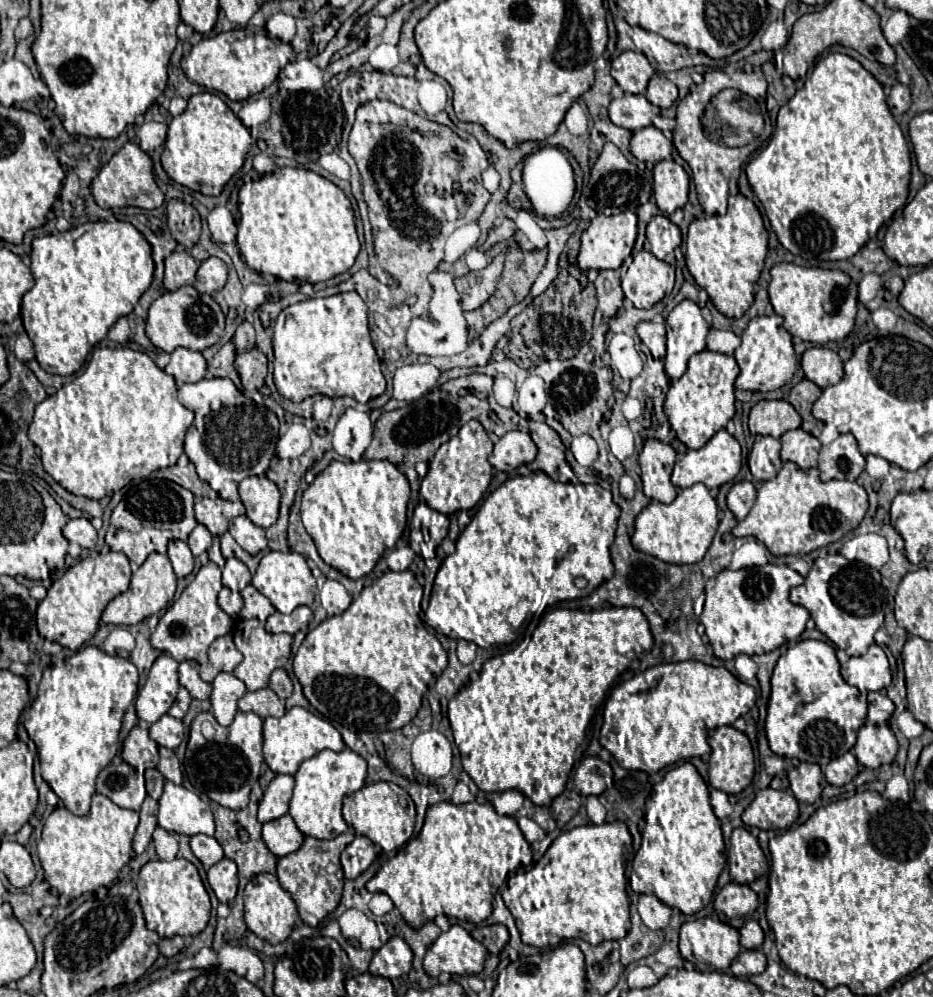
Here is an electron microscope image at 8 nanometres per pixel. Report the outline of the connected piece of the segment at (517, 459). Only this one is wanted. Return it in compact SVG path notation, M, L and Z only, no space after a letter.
M513 430L499 438L489 462L499 472L511 472L523 464L533 462L535 456L537 456L537 446L533 444L531 436L525 432Z

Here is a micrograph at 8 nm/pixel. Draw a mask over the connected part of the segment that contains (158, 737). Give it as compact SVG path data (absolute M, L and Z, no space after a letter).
M163 714L151 728L149 728L149 736L159 744L159 746L165 746L165 748L171 748L175 750L181 740L183 740L183 722L169 716L169 714Z

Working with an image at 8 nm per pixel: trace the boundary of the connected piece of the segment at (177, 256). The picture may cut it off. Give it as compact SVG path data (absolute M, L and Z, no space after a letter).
M177 250L173 252L167 260L165 260L165 278L163 278L163 286L169 292L175 292L181 286L191 286L195 284L195 274L197 274L199 262L187 254L185 250Z

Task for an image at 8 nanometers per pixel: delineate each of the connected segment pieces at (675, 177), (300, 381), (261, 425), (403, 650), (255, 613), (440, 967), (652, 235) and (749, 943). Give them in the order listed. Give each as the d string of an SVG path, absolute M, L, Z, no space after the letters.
M673 160L657 162L653 168L653 194L663 214L683 208L689 194L689 176L683 166Z
M357 292L309 298L287 306L275 320L273 350L275 386L291 402L303 402L315 394L329 398L349 396L357 402L369 402L385 392L381 362L367 328L367 306Z
M229 378L183 384L179 386L179 402L195 412L195 420L185 436L185 454L195 464L197 474L223 500L237 502L237 484L247 476L265 474L275 456L279 430L277 416L245 398Z
M409 570L385 572L373 586L365 586L343 614L325 618L305 636L293 658L293 672L303 686L305 698L323 718L351 732L379 734L399 730L417 716L429 680L447 668L447 652L419 616L422 597L423 588Z
M251 584L241 590L241 596L243 596L245 604L239 612L239 618L257 618L257 620L265 622L275 612L273 604L263 594L259 594Z
M451 926L427 950L423 968L425 974L433 978L437 978L441 972L469 976L481 974L485 958L487 950L481 942L473 940L465 928Z
M655 216L647 224L647 242L651 246L651 252L664 260L671 266L675 266L676 260L673 251L679 244L682 244L683 238L679 228L665 216Z
M749 920L747 924L743 924L739 928L739 934L741 934L741 946L747 950L755 950L763 944L763 930L755 920Z

